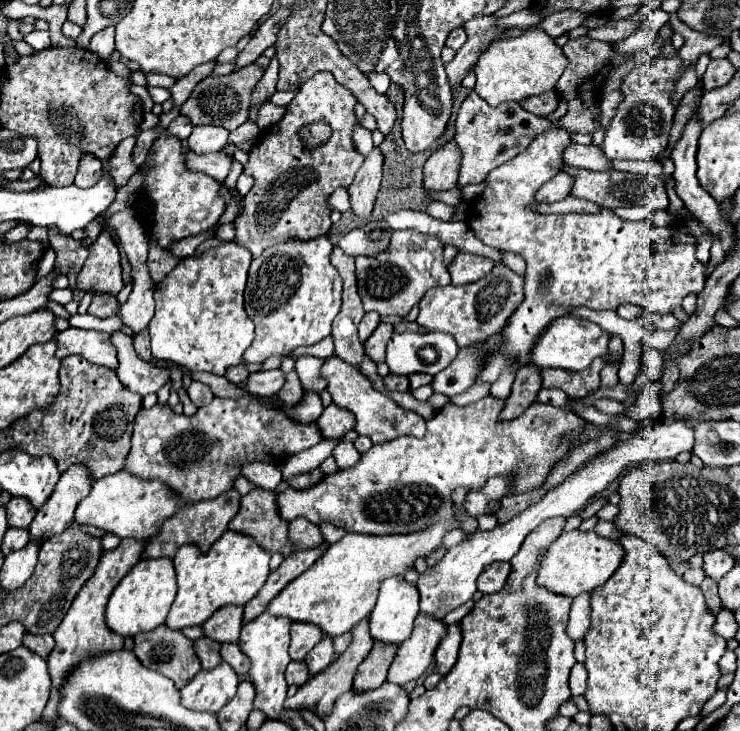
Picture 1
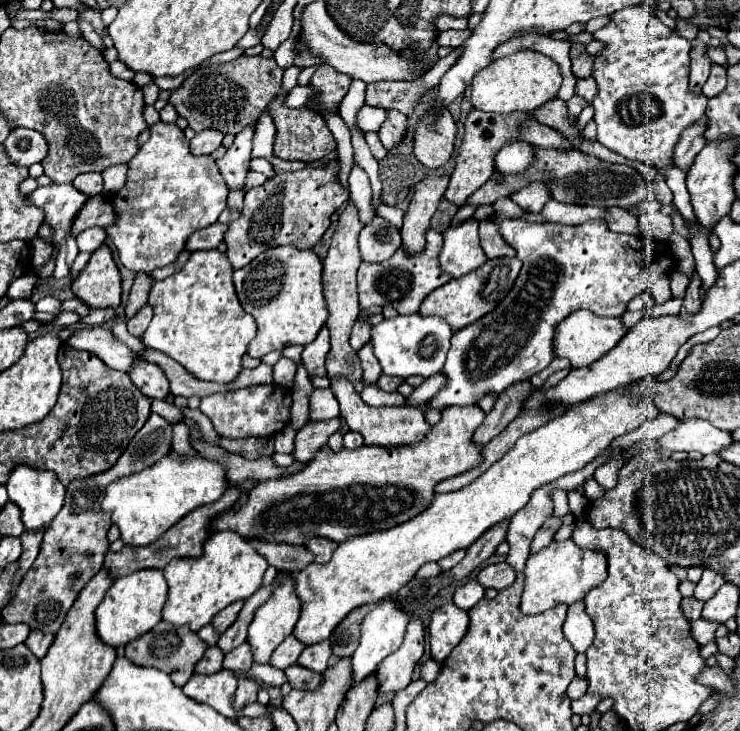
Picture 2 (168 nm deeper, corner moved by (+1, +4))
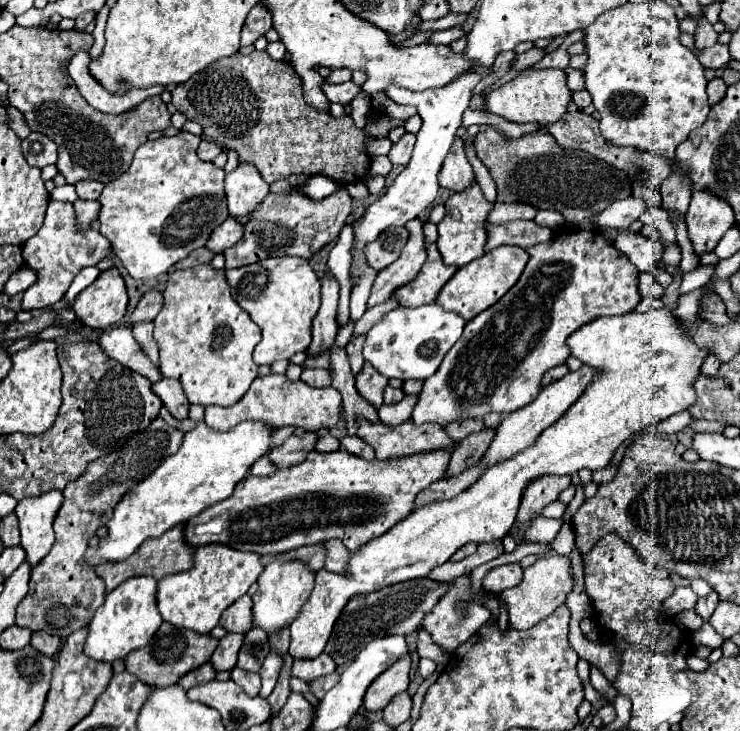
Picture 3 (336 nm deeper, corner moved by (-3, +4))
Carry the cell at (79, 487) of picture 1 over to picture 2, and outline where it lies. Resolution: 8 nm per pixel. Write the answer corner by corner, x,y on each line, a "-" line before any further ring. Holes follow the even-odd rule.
23,532
21,536
21,542
23,542
23,554
19,558
19,564
21,564
21,572
17,576
17,582
15,586
19,584
19,580
23,578
23,574
31,568
33,560
37,558
37,552
39,552
39,546
41,546
41,538
43,538
45,532

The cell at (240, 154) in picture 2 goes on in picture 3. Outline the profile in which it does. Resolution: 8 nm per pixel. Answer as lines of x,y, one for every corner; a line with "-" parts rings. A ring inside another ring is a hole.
239,164
231,174
225,176
225,194
229,214
233,218
247,216
267,198
269,184
259,176
253,164

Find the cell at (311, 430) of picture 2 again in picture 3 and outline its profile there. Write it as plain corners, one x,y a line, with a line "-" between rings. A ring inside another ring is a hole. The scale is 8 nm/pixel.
307,432
305,436
289,436
281,446
273,448
267,456
269,460
279,468
291,468
297,466
305,460
305,456
315,448
317,442
317,434
315,432

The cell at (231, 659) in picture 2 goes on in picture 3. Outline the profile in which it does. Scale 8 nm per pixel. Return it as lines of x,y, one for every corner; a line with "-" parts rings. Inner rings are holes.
253,628
243,638
243,646
241,646
241,652
239,652
237,666
247,670
247,672
259,672
267,654
269,654
267,634
261,628

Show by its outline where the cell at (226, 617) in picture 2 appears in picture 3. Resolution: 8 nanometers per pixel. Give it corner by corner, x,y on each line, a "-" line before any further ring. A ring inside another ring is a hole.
241,596
235,604
231,604
231,608
227,608
227,612
223,612
221,616
221,626
227,630
227,632
239,632
239,634
245,634
247,630
253,628
253,602
251,602
251,596

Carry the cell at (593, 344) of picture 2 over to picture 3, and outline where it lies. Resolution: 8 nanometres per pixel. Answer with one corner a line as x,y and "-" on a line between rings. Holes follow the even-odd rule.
669,308
649,310
643,314
641,312
629,312
623,316
597,318
593,322
585,324
583,328
579,328
579,332
573,332
571,338
567,340
567,346
571,348
571,354
575,358
579,358
583,364
601,372
598,381
591,382
579,400
569,408
569,412
563,414
563,418
559,422
549,426
537,438
537,442
533,446
515,454
511,460
505,460
505,462
491,466
471,488
463,490
453,500
423,506
423,508
411,512
399,524
395,524
383,536
361,546
351,558
347,576
319,570
317,580
315,580
315,588
313,588
307,604
303,606
303,612
299,612
299,616
289,626
291,628
289,654
293,658
307,660
307,658
317,658
323,652
323,648
331,636
331,628
333,628
335,620
339,618
339,612
343,610
343,606
349,602
351,596
369,594
369,592
375,592
375,590
381,590
381,588
387,588
387,586
393,586
393,584
405,582
405,580
427,578
429,576
427,570
433,570
435,566
445,564
467,542
483,544
483,542
501,540
509,532
509,528
513,526
515,516
517,516
517,508
521,502
521,494
533,478
539,478
543,474
557,474
557,476
575,474
581,468
589,468
589,470
605,468
625,438
629,438
631,434
635,434
635,432
639,432
651,424
657,426
663,420
667,420
669,416
691,408
697,402
697,392
693,388
693,382
701,374
703,360
709,354
713,354
709,348
699,348
695,344
693,332
683,328
681,322
677,320
677,316

